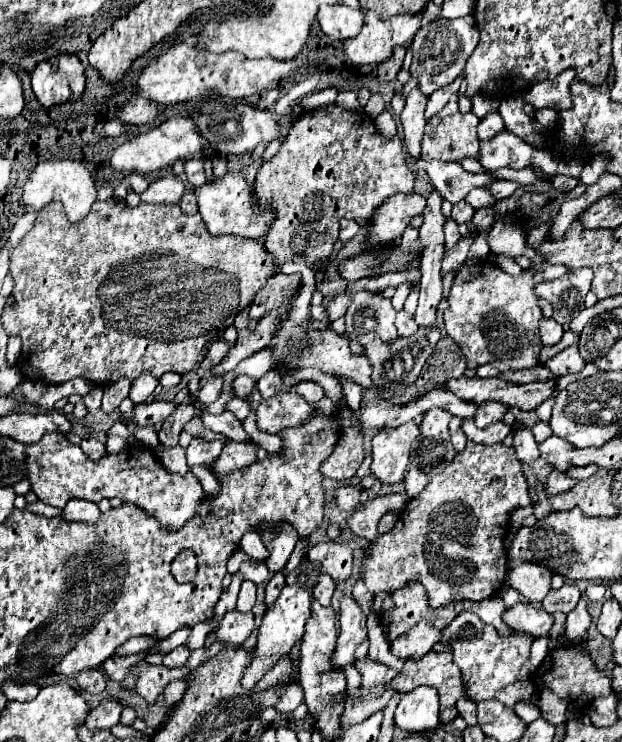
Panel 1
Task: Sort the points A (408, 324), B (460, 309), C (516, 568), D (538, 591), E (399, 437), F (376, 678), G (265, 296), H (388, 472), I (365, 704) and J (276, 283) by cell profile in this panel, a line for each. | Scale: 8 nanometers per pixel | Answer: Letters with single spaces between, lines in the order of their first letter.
A
B
C D
E H
F
G J
I

